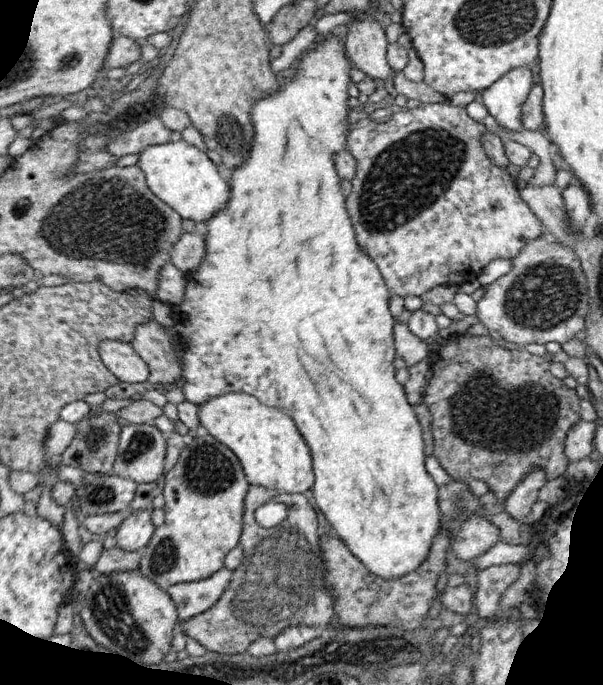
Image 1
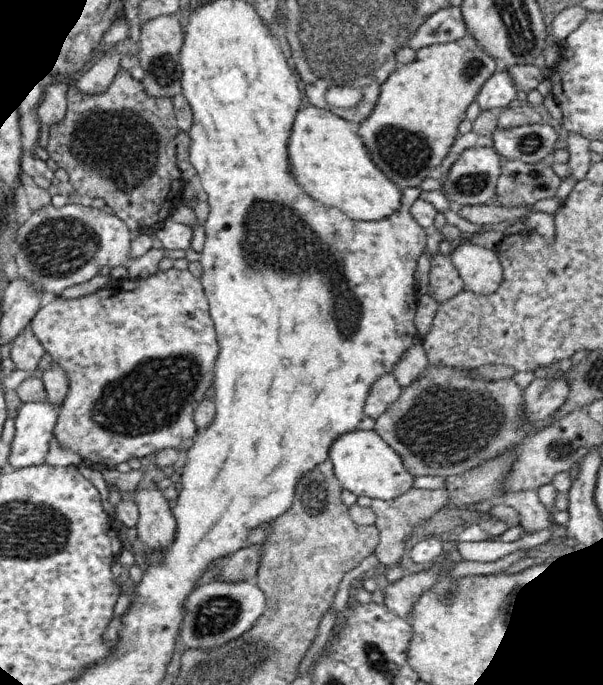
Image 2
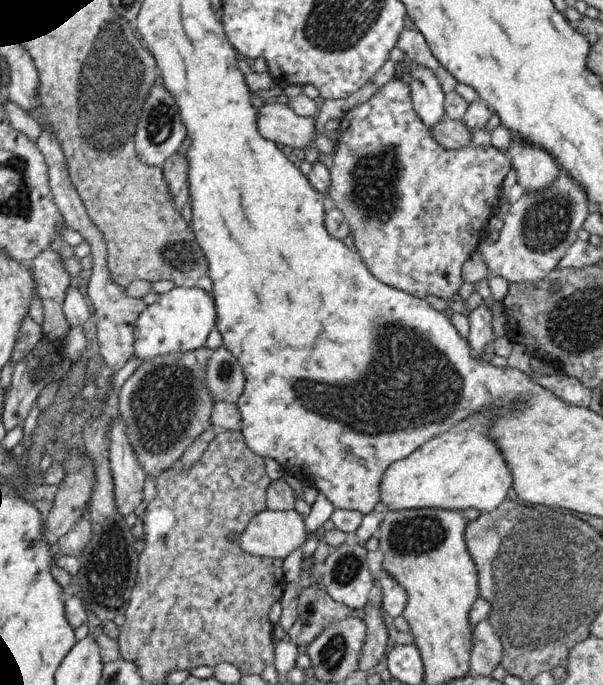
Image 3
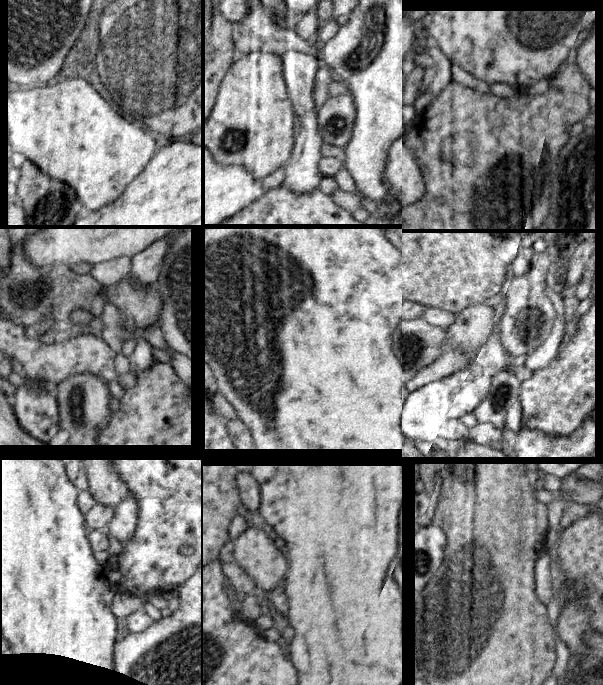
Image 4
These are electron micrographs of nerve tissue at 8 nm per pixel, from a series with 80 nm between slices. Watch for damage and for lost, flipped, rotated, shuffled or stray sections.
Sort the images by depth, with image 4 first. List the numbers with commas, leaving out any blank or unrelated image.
4, 3, 2, 1

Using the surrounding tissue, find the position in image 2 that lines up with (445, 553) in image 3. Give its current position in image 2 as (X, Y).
(389, 116)

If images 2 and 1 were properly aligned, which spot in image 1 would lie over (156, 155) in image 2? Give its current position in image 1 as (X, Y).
(455, 408)

